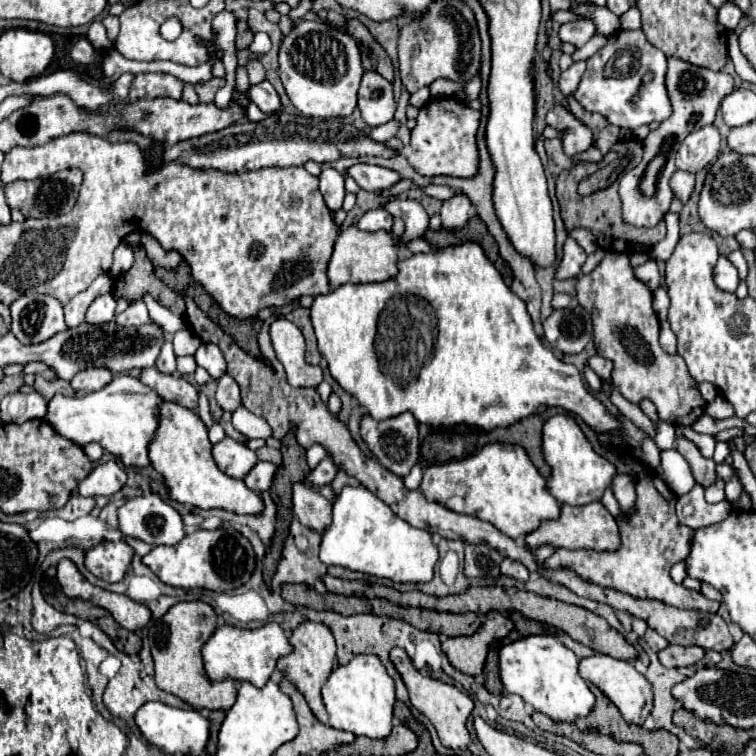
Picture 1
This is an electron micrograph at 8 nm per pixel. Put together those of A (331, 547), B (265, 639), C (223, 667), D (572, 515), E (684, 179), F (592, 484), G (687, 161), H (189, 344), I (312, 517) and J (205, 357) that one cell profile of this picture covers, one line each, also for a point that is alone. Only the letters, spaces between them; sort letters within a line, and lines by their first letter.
A
B C
D
E
F
G
H
I
J

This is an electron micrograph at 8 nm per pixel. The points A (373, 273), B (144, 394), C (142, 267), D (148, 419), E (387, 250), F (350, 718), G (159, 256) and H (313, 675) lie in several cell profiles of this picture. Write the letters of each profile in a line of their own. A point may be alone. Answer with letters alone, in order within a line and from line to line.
A E
B D
C
F
G
H

